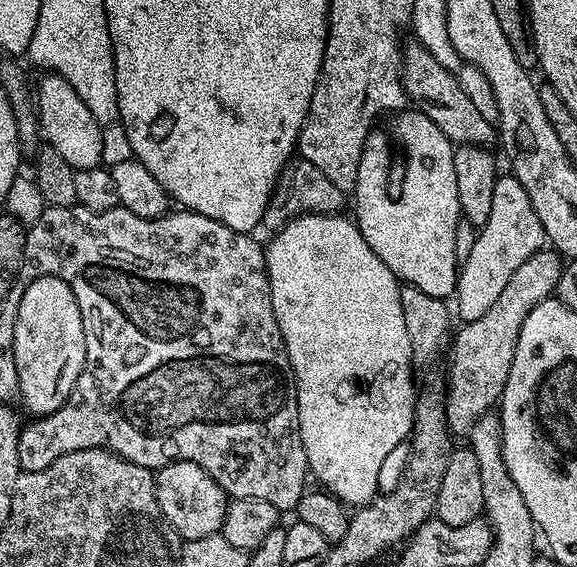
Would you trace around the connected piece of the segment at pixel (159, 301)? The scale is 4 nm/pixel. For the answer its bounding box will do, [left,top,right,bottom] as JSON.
[17,206,309,513]

